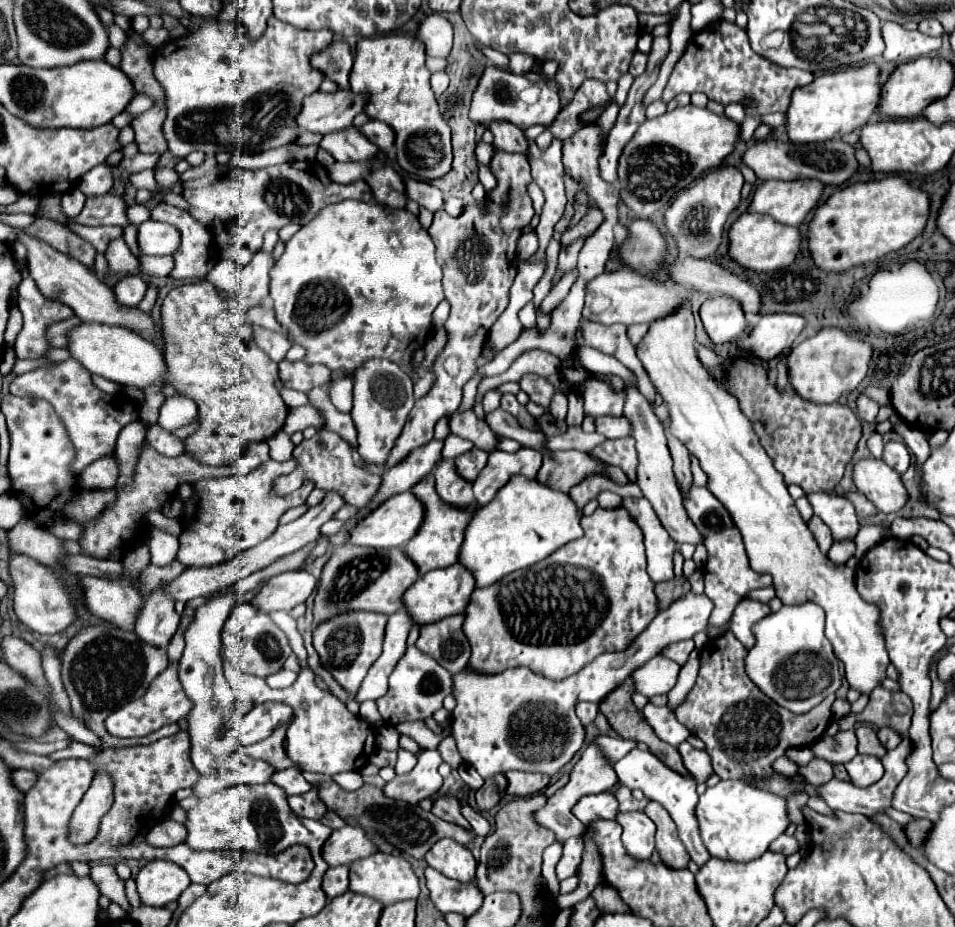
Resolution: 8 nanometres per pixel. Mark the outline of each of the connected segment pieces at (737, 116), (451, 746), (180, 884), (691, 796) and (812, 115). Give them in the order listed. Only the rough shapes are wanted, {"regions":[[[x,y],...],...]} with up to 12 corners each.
{"regions":[[[729,104],[724,114],[741,124],[745,118],[742,104]],[[445,736],[439,742],[443,760],[457,770],[461,756],[457,752],[455,740]],[[169,860],[147,862],[135,882],[141,902],[165,906],[191,884]],[[627,752],[623,786],[657,800],[697,866],[711,858],[699,838],[695,780],[657,756]],[[873,62],[797,88],[785,132],[793,144],[841,138],[879,102]]]}

